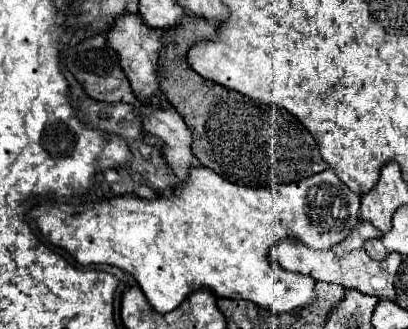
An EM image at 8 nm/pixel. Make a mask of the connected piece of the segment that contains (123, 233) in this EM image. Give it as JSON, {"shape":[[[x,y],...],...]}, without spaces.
{"shape":[[[200,165],[190,169],[190,177],[172,189],[170,197],[158,195],[154,199],[142,199],[134,193],[126,193],[82,205],[46,202],[34,206],[29,215],[50,244],[64,247],[78,263],[108,263],[130,273],[138,281],[150,305],[158,309],[158,313],[176,309],[188,293],[202,287],[210,287],[210,291],[218,297],[246,299],[264,309],[284,313],[298,311],[314,301],[314,279],[298,273],[288,273],[278,265],[272,265],[268,257],[270,247],[284,237],[300,237],[300,241],[312,249],[330,249],[332,245],[346,239],[350,229],[356,225],[358,209],[360,195],[350,191],[332,169],[326,169],[294,185],[258,189],[224,181],[218,177],[218,173]]]}

